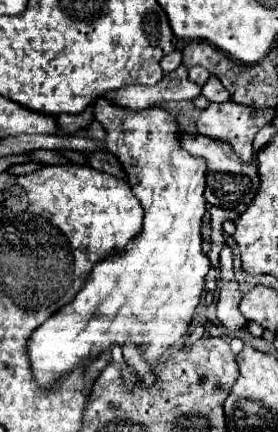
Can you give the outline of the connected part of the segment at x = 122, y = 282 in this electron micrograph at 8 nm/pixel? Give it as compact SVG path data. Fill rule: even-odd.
M101 97L95 103L95 119L107 131L105 151L121 163L131 191L145 211L145 217L137 239L133 239L133 243L129 243L125 251L113 251L109 259L101 259L101 263L97 263L89 273L85 287L73 297L73 301L63 305L29 337L27 355L31 371L37 385L41 385L43 389L53 389L63 377L67 377L75 369L89 365L105 349L125 343L133 343L139 349L143 361L153 371L161 355L185 337L203 293L205 275L211 269L211 263L201 249L201 219L205 215L207 203L203 197L205 161L191 157L179 147L179 131L171 115L165 109L157 107L149 107L141 113L131 113L123 107L111 105Z

